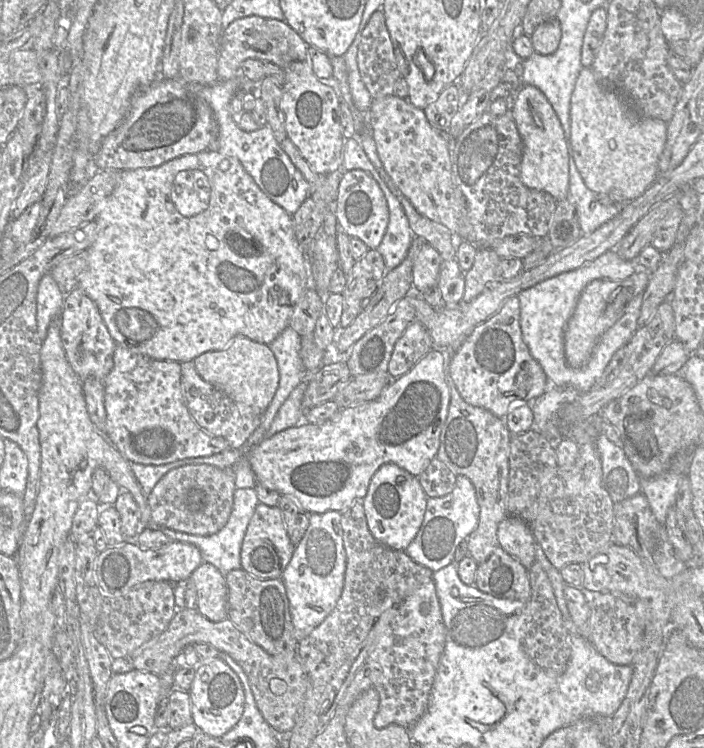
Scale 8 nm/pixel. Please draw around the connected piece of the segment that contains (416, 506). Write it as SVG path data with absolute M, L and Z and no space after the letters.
M382 465L373 475L362 500L368 529L381 544L393 550L405 550L416 537L427 507L427 496L415 477L398 465Z

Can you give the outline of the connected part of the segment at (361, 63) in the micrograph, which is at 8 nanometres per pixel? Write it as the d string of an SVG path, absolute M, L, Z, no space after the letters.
M382 10L372 14L363 31L357 62L361 78L373 99L394 94L394 85L402 75Z

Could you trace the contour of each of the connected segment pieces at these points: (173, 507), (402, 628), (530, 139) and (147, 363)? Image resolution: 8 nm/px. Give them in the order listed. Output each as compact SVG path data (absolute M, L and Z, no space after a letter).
M208 464L184 465L167 472L146 497L151 525L193 535L212 535L227 523L233 507L235 478L230 469Z
M433 580L427 584L422 585L400 604L385 611L373 625L369 637L370 653L367 655L365 663L367 666L369 666L370 679L373 684L373 689L375 689L379 695L379 708L375 714L373 723L377 729L383 729L391 724L397 724L404 728L411 729L427 709L431 688L445 646L445 629L442 620L442 612Z
M524 85L511 110L523 142L520 176L528 188L544 191L556 201L566 199L569 186L569 155L564 130L544 93L533 85Z
M117 345L114 350L113 362L112 370L103 380L105 436L129 463L161 465L185 458L210 456L230 449L224 438L204 431L192 419L184 399L179 362L156 360L121 345Z

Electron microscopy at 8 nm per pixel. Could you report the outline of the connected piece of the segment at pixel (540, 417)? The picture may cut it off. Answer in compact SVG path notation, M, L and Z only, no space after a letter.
M584 264L577 269L563 272L518 294L523 340L532 357L540 364L548 379L546 392L534 401L528 402L534 415L534 428L532 429L536 429L539 432L546 432L547 423L564 405L573 402L595 386L602 377L614 353L627 344L638 328L643 293L633 298L622 317L602 334L588 363L584 367L575 369L567 364L564 350L565 327L584 288L591 281L600 278L587 278L587 275L581 275L574 279L569 279L565 278L565 275L578 271L593 271L587 266Z

